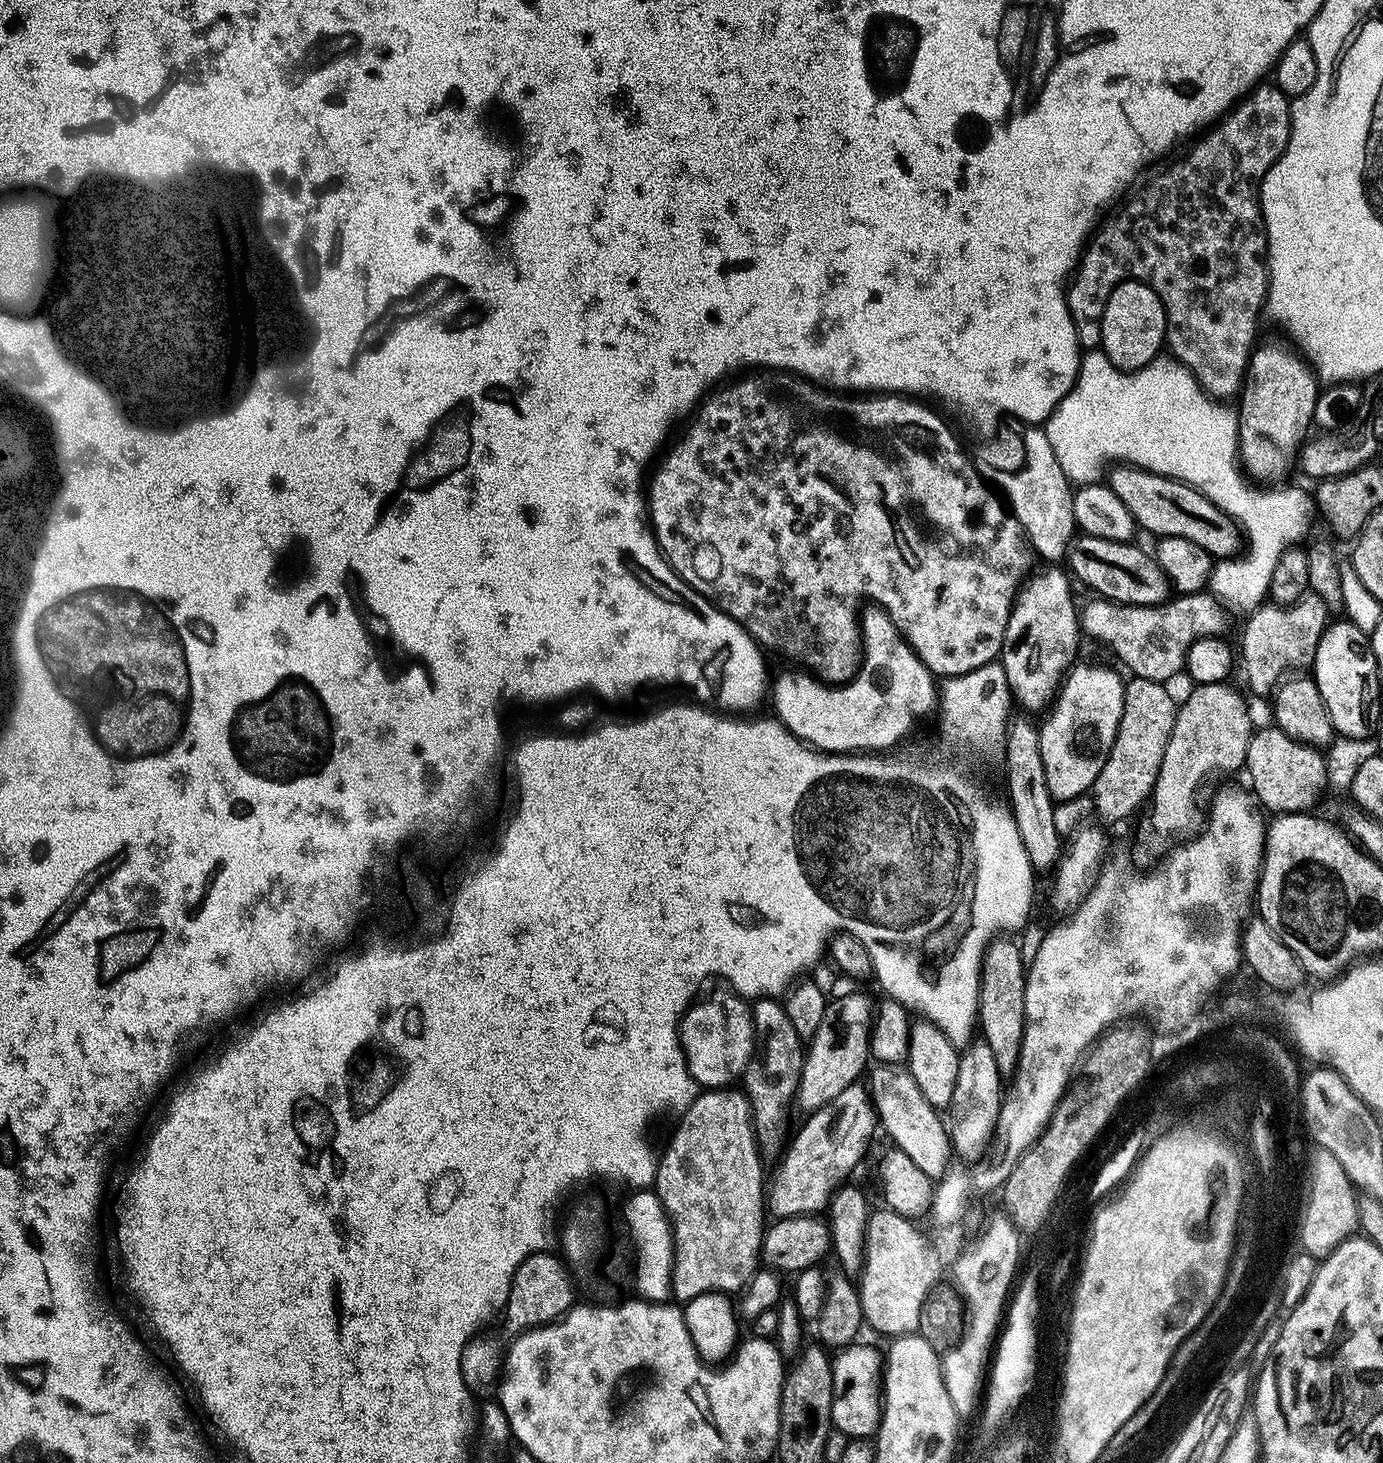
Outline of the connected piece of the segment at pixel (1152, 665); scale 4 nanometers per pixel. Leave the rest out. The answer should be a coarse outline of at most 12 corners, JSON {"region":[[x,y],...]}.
{"region":[[1189,592],[1162,604],[1092,598],[1083,635],[1138,679],[1171,682],[1229,613]]}

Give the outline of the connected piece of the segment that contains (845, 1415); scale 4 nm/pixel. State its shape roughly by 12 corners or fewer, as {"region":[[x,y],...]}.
{"region":[[854,1342],[831,1361],[832,1425],[851,1439],[880,1426],[883,1357]]}

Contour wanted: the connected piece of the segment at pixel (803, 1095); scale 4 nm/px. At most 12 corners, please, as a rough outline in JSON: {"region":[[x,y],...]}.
{"region":[[829,1001],[796,1099],[816,1111],[870,1060],[875,1001]]}

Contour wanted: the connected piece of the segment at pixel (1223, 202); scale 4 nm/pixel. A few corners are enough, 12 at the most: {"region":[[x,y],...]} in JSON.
{"region":[[1261,83],[1153,167],[1066,288],[1081,349],[1124,280],[1167,351],[1241,391],[1268,299],[1260,184],[1289,97]]}

